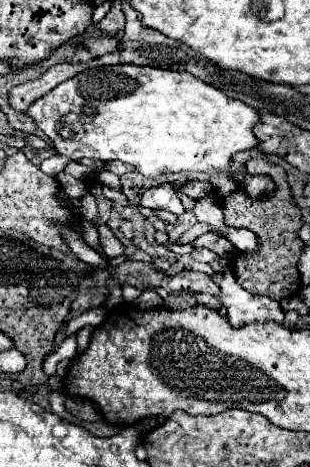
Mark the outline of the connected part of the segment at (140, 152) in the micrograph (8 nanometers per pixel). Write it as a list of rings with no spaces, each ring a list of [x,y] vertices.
[[[119,64],[85,70],[41,96],[27,108],[25,114],[31,116],[55,144],[59,155],[49,157],[40,165],[45,174],[52,176],[63,171],[71,160],[83,158],[93,158],[99,162],[119,160],[123,164],[137,166],[143,176],[151,178],[163,172],[227,170],[233,154],[239,150],[257,148],[257,138],[253,138],[253,124],[259,120],[259,114],[255,108],[225,96],[221,90],[197,80],[187,72],[161,70],[153,66]]]

